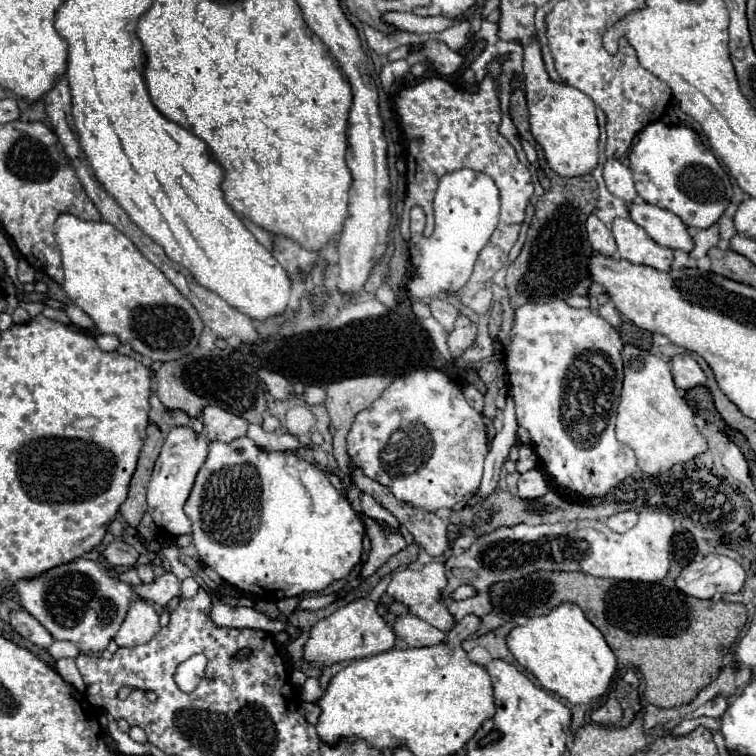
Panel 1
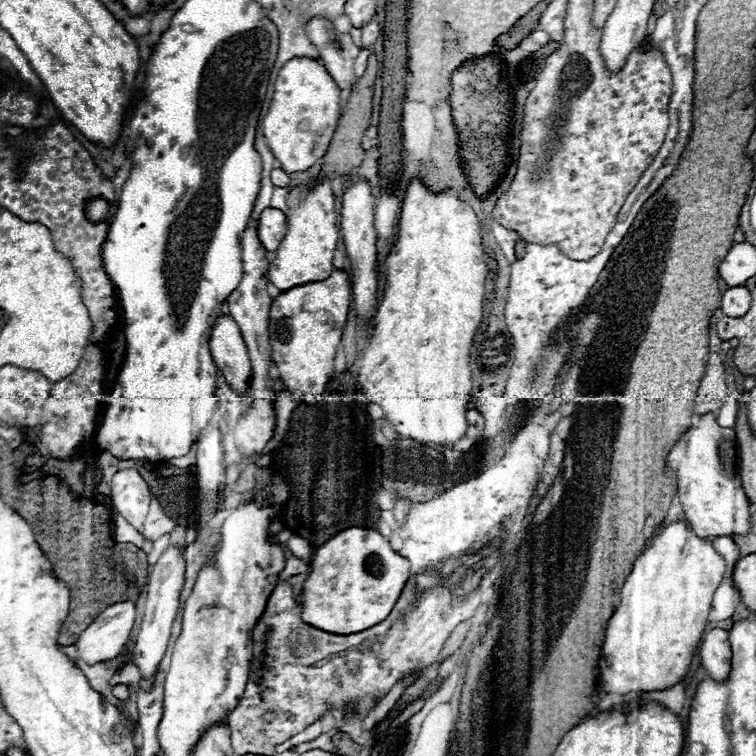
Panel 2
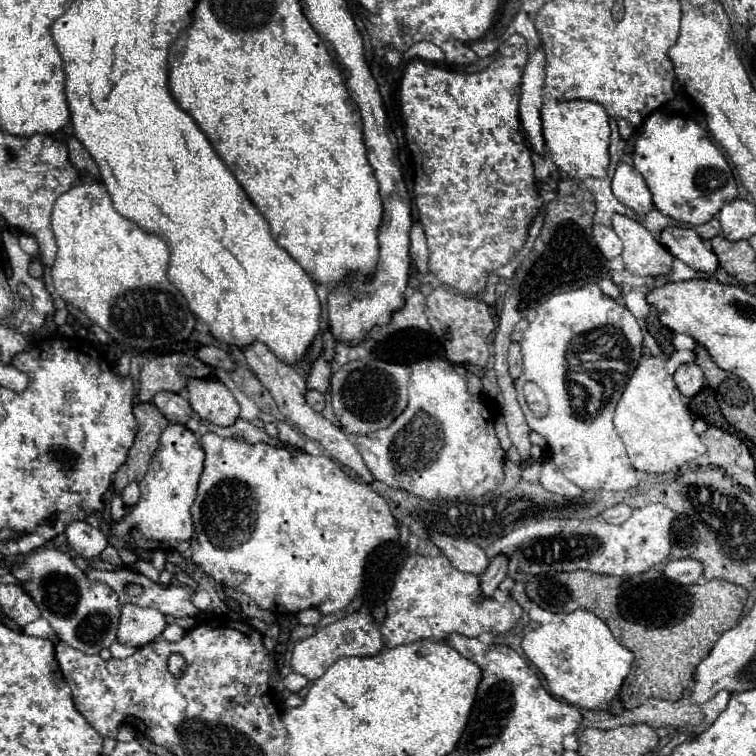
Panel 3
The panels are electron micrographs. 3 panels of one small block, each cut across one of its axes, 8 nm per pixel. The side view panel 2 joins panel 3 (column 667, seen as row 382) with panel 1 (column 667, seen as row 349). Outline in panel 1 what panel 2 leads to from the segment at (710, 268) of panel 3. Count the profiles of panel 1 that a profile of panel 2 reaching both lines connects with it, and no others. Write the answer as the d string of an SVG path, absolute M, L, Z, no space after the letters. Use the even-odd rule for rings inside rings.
M636 200L636 202L628 204L628 212L630 212L630 218L638 226L642 226L646 230L646 234L654 242L658 242L660 246L680 248L684 252L690 252L694 248L694 242L688 234L688 228L670 210Z

